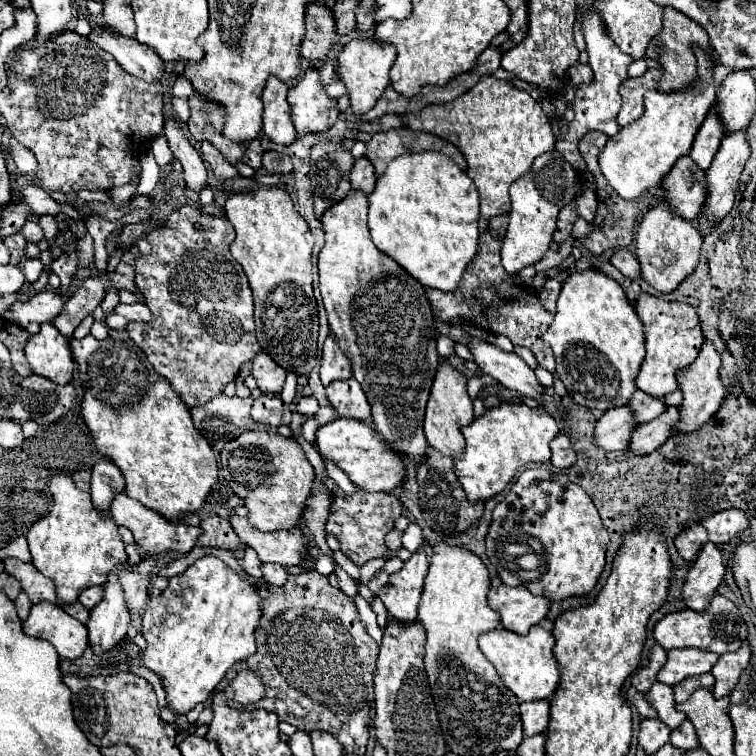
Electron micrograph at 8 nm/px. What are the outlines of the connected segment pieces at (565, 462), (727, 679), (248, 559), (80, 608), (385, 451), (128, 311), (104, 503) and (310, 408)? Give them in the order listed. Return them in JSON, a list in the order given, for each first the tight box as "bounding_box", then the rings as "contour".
[{"bounding_box":[550,433,576,469],"contour":[[[560,433],[556,435],[552,441],[550,441],[550,449],[552,449],[552,459],[550,463],[556,467],[556,469],[566,469],[566,467],[572,467],[576,463],[576,453],[572,449],[572,443],[570,439]]]},{"bounding_box":[712,641,750,699],"contour":[[[748,641],[742,643],[742,647],[738,651],[730,653],[730,655],[720,655],[718,663],[712,669],[712,675],[716,677],[712,695],[718,697],[718,699],[728,695],[734,689],[734,685],[738,683],[738,677],[746,669],[748,661],[750,661],[750,645],[748,645]]]},{"bounding_box":[240,549,262,579],"contour":[[[246,549],[244,551],[244,557],[240,561],[240,567],[246,571],[246,575],[250,575],[252,579],[260,579],[262,573],[260,573],[260,559],[258,555],[254,555],[252,549]]]},{"bounding_box":[62,601,90,623],"contour":[[[78,601],[72,603],[72,605],[62,605],[62,609],[64,609],[68,615],[72,615],[74,619],[78,619],[80,623],[86,623],[88,617],[90,617],[90,611],[88,611],[84,605],[80,605]]]},{"bounding_box":[314,419,406,493],"contour":[[[354,419],[330,421],[322,427],[318,427],[314,445],[316,445],[320,457],[338,465],[358,489],[390,493],[392,489],[402,485],[402,479],[406,477],[406,469],[404,469],[404,463],[402,463],[400,455],[396,455],[376,435],[376,431],[362,421],[354,421]]]},{"bounding_box":[114,303,150,321],"contour":[[[119,303],[114,309],[114,313],[128,317],[128,321],[150,321],[150,309],[144,303],[134,304]]]},{"bounding_box":[90,459,124,513],"contour":[[[102,459],[100,463],[92,467],[90,497],[92,497],[94,507],[98,507],[98,511],[106,513],[110,509],[114,495],[122,491],[124,491],[124,477],[118,471],[118,467],[114,467],[112,461]]]},{"bounding_box":[297,396,319,416],"contour":[[[313,396],[302,397],[297,402],[297,411],[301,414],[307,414],[309,416],[313,416],[319,409],[318,401],[313,398]]]}]

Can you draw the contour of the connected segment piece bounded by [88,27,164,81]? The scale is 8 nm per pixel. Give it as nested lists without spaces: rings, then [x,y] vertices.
[[[104,27],[102,33],[90,33],[88,39],[108,51],[130,75],[144,81],[162,81],[164,61],[150,47],[136,43],[136,39],[116,37]]]

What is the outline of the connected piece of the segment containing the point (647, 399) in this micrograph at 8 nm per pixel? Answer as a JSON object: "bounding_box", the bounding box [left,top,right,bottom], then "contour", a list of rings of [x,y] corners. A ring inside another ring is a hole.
{"bounding_box":[628,391,664,423],"contour":[[[634,391],[628,407],[630,411],[634,411],[634,417],[638,419],[638,423],[646,423],[656,419],[664,411],[664,399],[656,399],[642,391]]]}

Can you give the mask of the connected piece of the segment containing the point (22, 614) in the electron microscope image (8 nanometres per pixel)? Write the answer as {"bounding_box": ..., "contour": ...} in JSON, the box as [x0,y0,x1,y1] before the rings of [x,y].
{"bounding_box":[14,591,32,621],"contour":[[[24,591],[18,595],[18,599],[14,601],[14,605],[16,605],[16,611],[18,611],[18,617],[24,621],[26,617],[28,617],[28,613],[30,613],[30,607],[32,607],[32,603],[30,603],[30,599],[28,599],[28,595],[24,595]]]}

